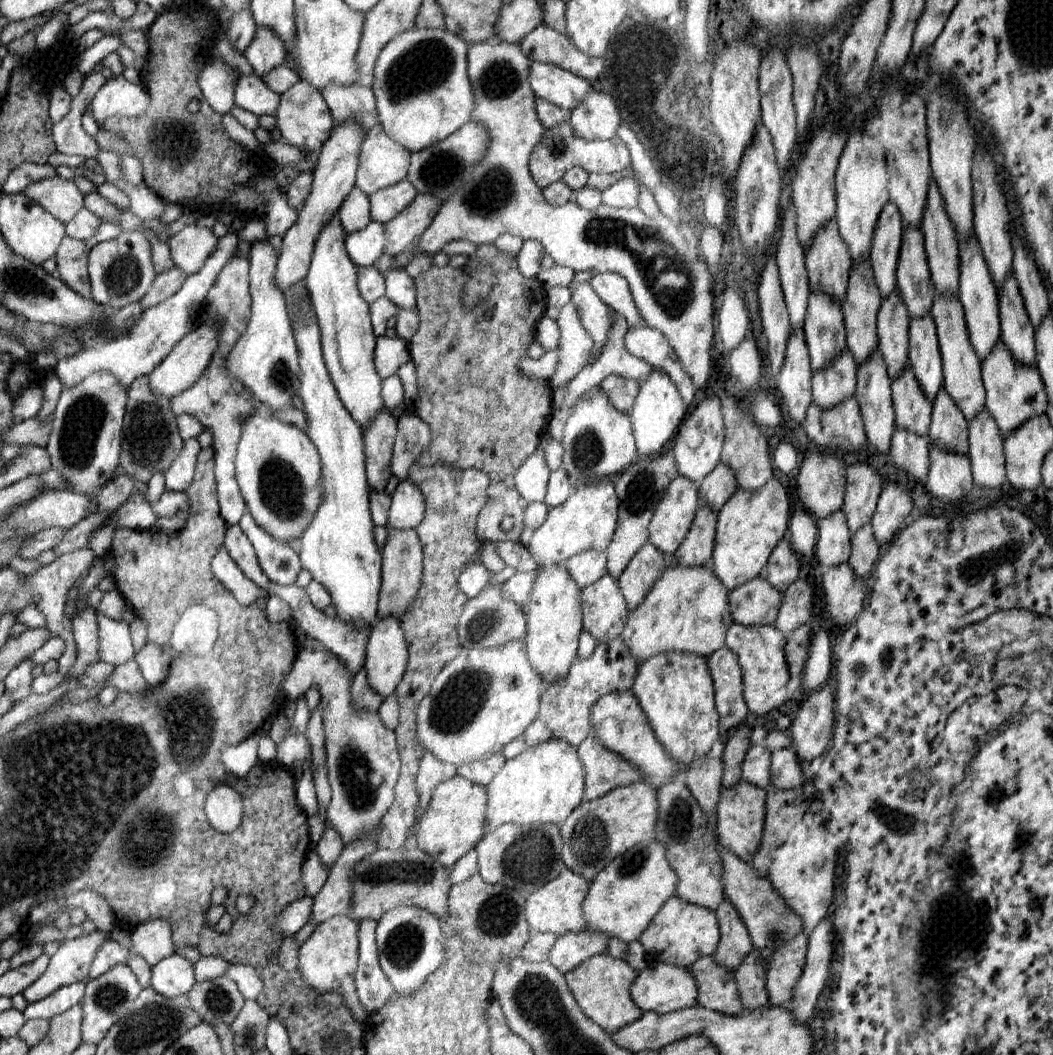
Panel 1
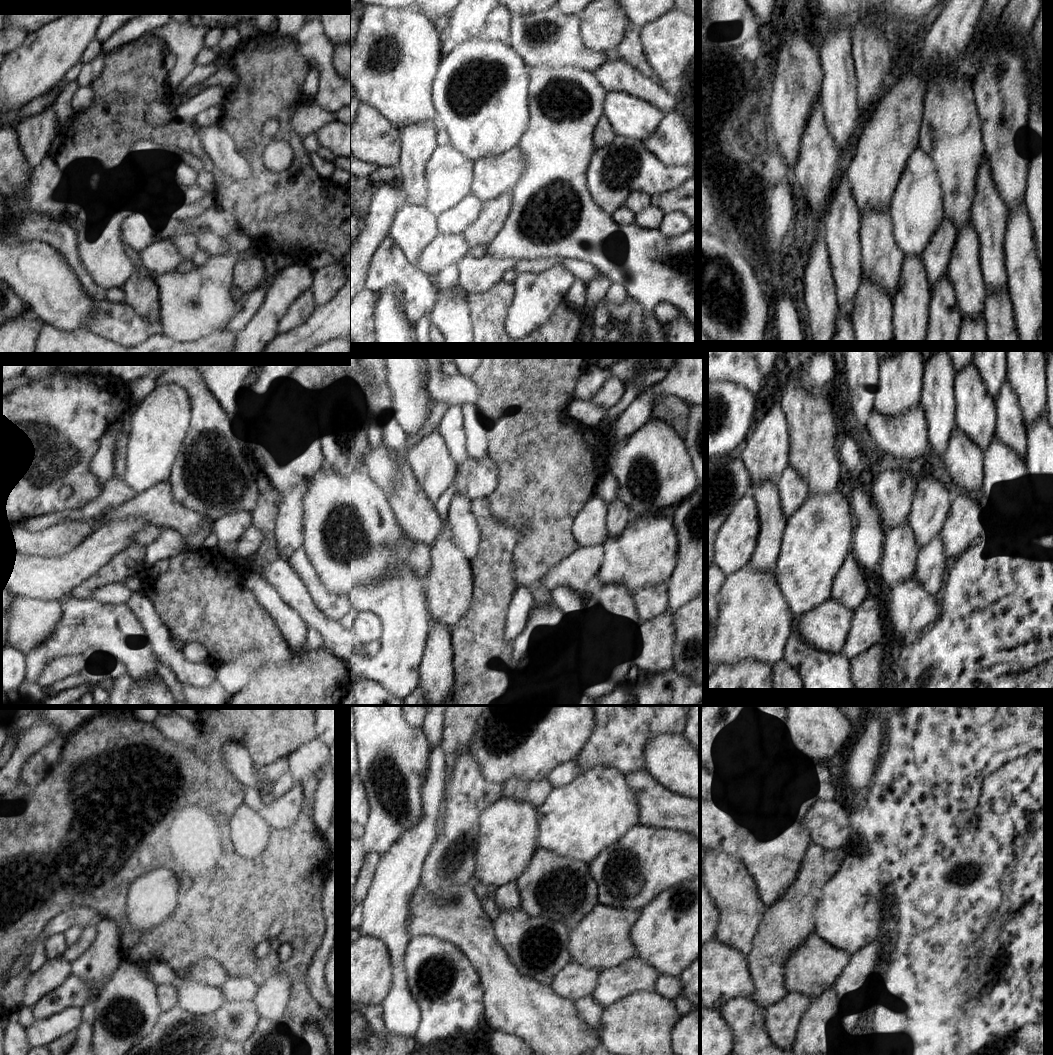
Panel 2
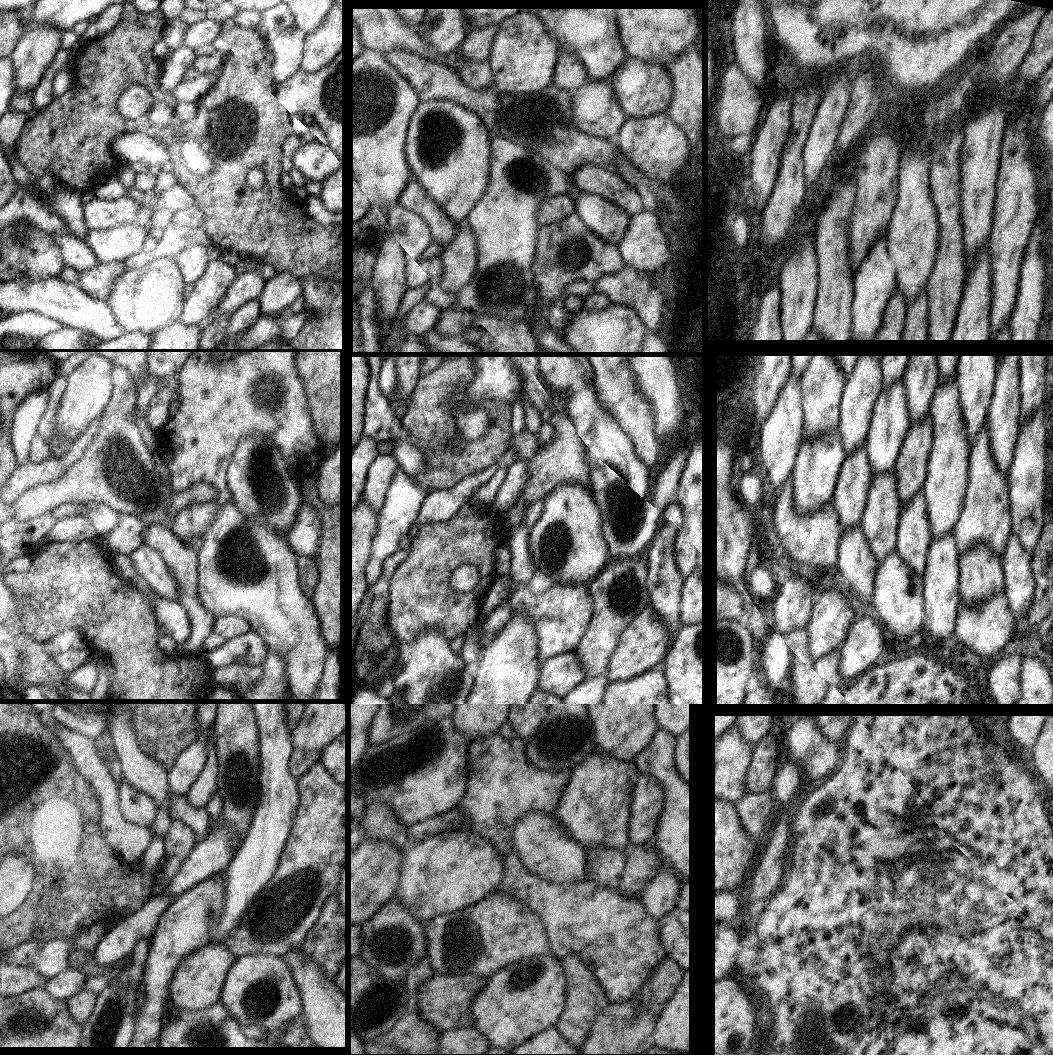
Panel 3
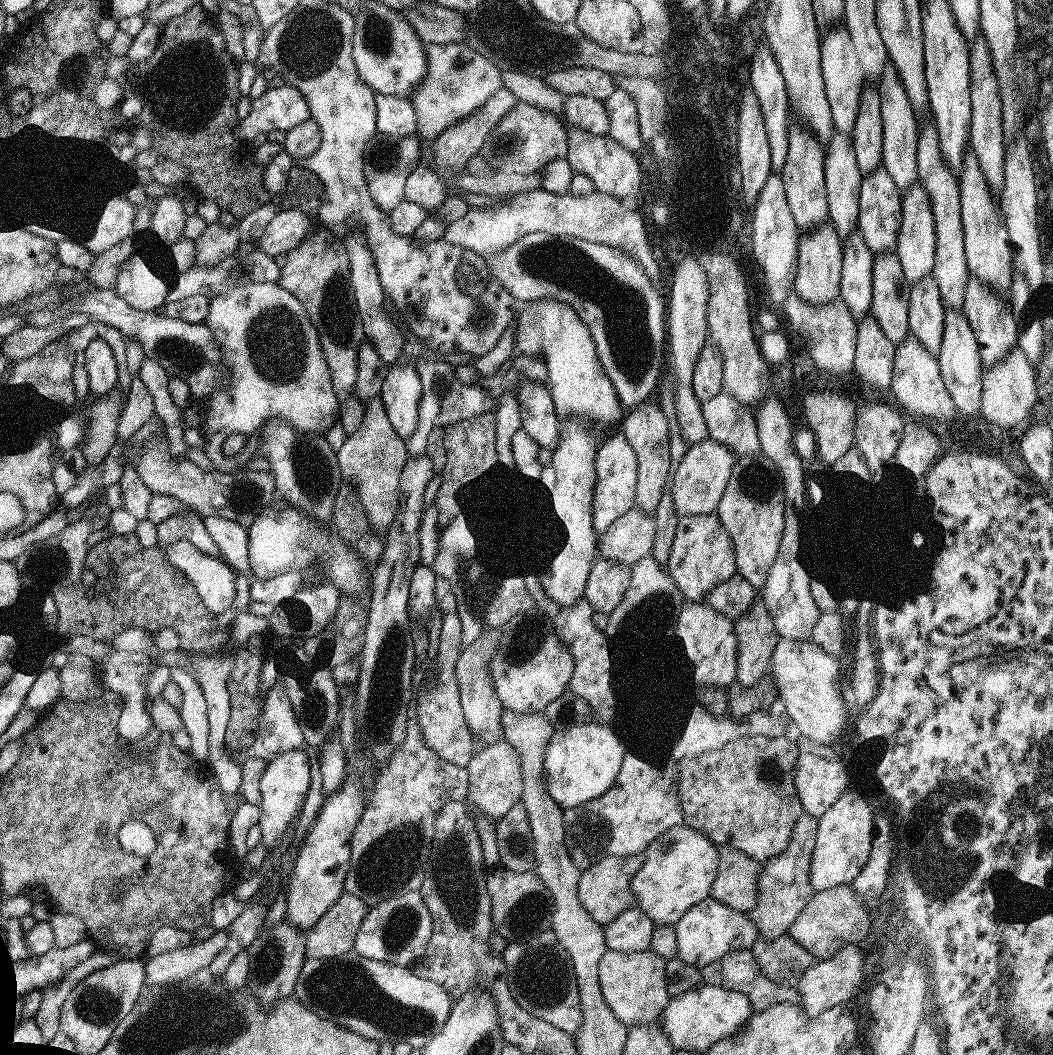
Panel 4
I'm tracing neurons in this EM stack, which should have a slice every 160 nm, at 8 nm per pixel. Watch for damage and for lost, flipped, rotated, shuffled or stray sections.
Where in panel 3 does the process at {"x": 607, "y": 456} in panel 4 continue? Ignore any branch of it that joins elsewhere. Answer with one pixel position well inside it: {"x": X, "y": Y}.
{"x": 562, "y": 615}

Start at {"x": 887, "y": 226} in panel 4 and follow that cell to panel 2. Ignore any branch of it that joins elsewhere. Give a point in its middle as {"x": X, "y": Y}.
{"x": 945, "y": 322}

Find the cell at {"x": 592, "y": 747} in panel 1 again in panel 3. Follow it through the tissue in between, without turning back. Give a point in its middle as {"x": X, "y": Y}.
{"x": 612, "y": 933}

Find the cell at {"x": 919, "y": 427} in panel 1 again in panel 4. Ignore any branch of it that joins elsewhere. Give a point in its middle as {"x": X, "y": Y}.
{"x": 891, "y": 306}

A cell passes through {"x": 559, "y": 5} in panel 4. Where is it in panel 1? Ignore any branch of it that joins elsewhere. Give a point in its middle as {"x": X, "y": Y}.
{"x": 521, "y": 12}

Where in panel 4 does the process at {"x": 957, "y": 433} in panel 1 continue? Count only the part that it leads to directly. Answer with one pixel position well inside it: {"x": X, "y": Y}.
{"x": 927, "y": 314}

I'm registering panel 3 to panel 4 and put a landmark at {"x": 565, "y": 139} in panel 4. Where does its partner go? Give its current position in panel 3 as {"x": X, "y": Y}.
{"x": 589, "y": 251}

